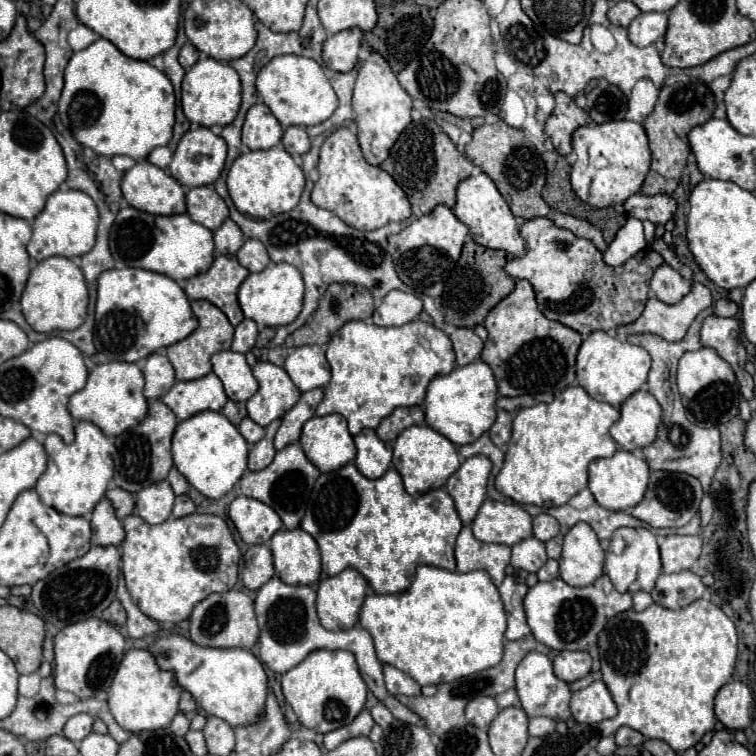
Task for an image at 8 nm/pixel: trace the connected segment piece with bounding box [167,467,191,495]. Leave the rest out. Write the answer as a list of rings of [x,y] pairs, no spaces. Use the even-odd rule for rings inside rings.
[[[171,467],[167,481],[169,481],[169,485],[173,487],[175,495],[185,495],[185,493],[189,493],[189,489],[191,489],[191,485],[187,483],[187,479],[185,479],[175,467]]]

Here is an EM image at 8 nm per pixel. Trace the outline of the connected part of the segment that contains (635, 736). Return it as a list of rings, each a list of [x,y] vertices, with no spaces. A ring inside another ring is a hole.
[[[621,727],[621,729],[615,733],[615,741],[617,741],[617,745],[635,745],[635,747],[639,747],[639,745],[643,745],[647,739],[645,739],[639,731],[635,731],[635,729],[631,729],[631,727]]]

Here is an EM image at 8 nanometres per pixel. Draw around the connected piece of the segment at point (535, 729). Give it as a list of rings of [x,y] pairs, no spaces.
[[[533,717],[529,719],[529,735],[533,737],[547,737],[555,731],[555,719],[547,717]]]

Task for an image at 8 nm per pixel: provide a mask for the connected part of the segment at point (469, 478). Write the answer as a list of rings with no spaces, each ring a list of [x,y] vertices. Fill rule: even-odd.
[[[485,455],[467,459],[447,481],[447,493],[455,501],[455,509],[463,525],[471,525],[481,503],[487,497],[487,481],[491,473],[491,461]]]

